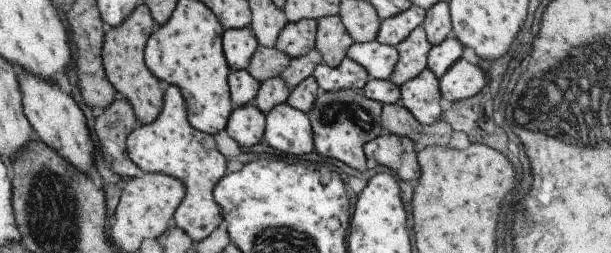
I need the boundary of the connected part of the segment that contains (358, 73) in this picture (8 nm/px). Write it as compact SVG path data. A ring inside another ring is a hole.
M348 55L334 68L324 62L320 63L312 75L318 81L320 90L326 92L342 89L354 89L360 92L370 79L366 68Z

